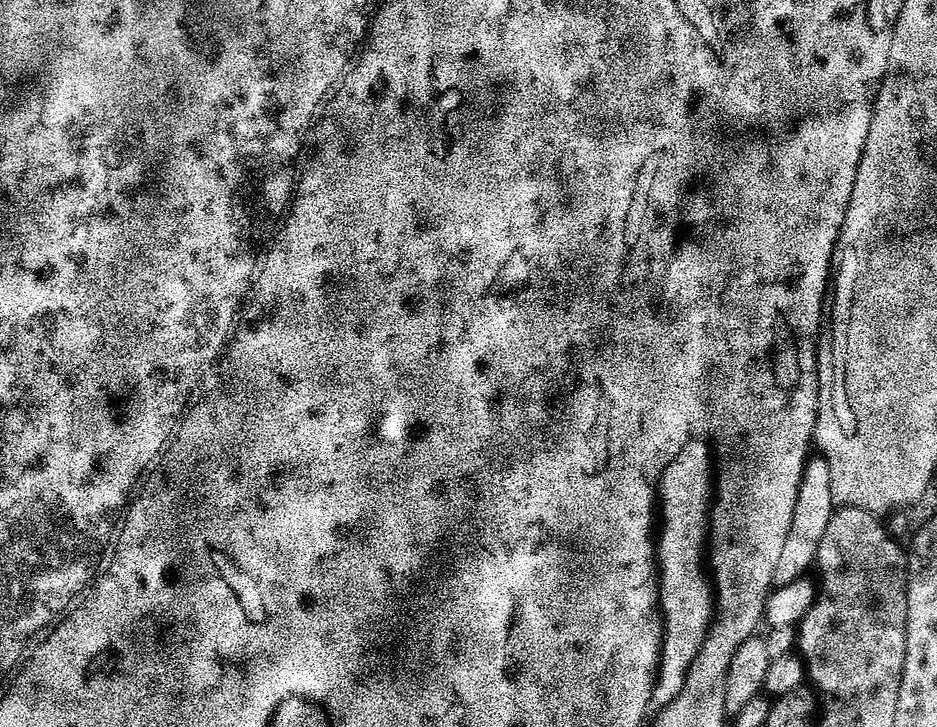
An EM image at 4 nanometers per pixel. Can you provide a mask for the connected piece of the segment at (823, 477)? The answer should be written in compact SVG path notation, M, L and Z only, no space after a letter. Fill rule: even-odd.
M816 457L816 464L809 465L805 469L790 534L779 545L778 559L774 562L772 572L770 570L770 580L772 576L772 586L775 589L803 579L808 574L807 571L810 572L815 567L818 550L821 549L822 539L826 536L826 530L829 529L835 511L836 503L833 498L833 478L830 466L822 457Z

